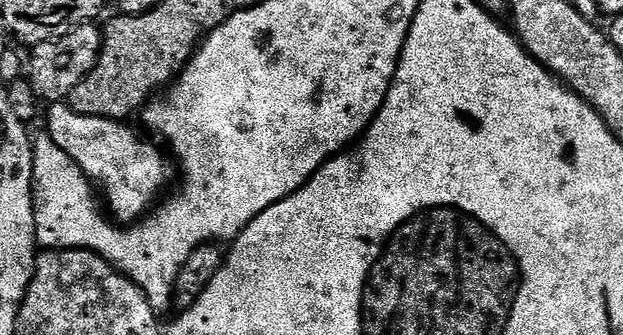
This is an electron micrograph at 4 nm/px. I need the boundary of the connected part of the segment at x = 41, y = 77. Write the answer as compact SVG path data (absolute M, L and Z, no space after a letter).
M95 21L83 22L70 32L63 34L61 38L55 38L49 42L43 42L31 47L26 58L26 77L37 99L45 103L64 102L86 80L86 76L94 68L94 64L100 55L100 43L102 41L102 30Z

